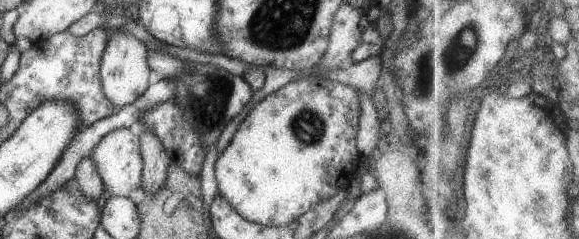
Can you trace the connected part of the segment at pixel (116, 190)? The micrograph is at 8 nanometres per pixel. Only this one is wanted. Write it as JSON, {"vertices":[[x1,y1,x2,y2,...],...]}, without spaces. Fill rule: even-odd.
{"vertices":[[121,128,109,132,92,149,91,157,102,179,107,196,129,198,131,193,142,187,143,162,140,149,140,137,134,135,129,128]]}

